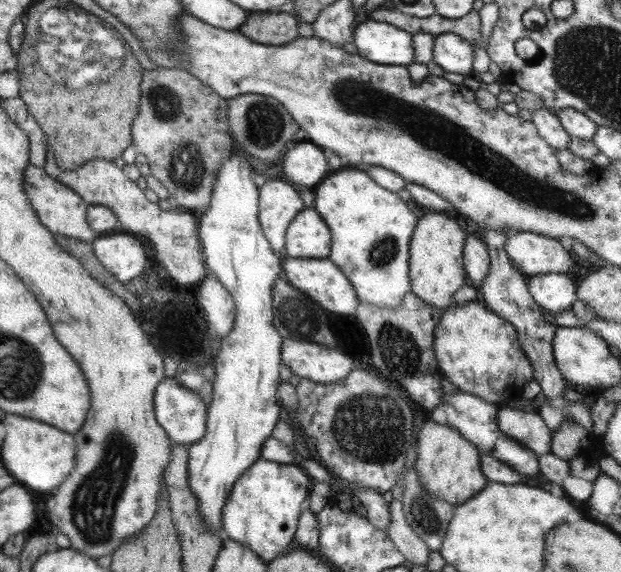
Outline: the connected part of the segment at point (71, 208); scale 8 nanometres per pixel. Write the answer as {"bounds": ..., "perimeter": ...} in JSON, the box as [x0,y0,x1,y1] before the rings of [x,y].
{"bounds":[23,164,96,241],"perimeter":[[[28,164],[23,173],[23,190],[40,223],[51,233],[80,241],[92,241],[96,233],[88,225],[86,210],[89,204],[69,187],[49,176],[43,168]]]}

